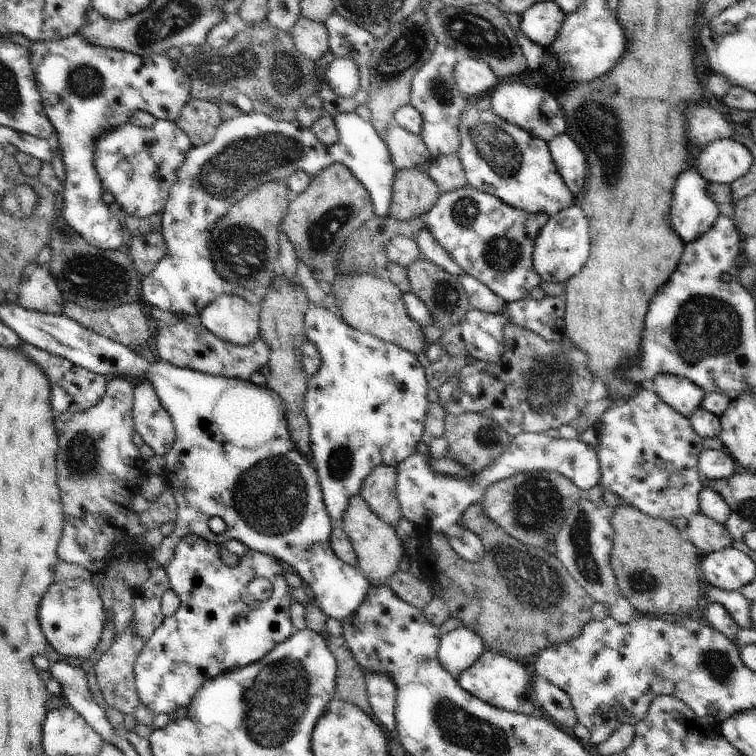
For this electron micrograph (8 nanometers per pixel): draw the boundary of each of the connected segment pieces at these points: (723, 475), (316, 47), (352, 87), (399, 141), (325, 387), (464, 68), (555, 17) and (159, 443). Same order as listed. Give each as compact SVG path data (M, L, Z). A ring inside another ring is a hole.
M704 449L699 456L700 480L724 480L739 471L735 460L724 449Z
M298 18L296 24L290 32L296 50L306 56L310 60L320 60L322 56L328 54L328 30L324 26L324 22Z
M352 58L332 60L332 64L326 68L326 78L332 90L336 90L336 94L342 98L352 98L358 92L360 71Z
M392 126L386 132L384 142L398 171L408 168L423 168L431 160L430 150L424 144L422 136L412 134L402 127Z
M311 308L304 314L304 328L306 328L306 341L312 342L320 356L322 356L322 364L318 368L318 372L313 374L308 381L307 391L304 397L304 412L309 420L309 443L313 464L316 466L316 472L320 478L321 489L323 492L323 500L326 505L327 513L332 520L342 520L344 518L344 510L350 502L350 497L356 496L366 480L366 476L370 474L380 464L388 466L396 466L400 462L404 462L408 456L415 453L417 444L422 441L424 434L426 414L428 414L428 406L430 402L427 399L430 386L426 380L426 368L418 361L417 356L404 348L400 348L398 344L390 341L382 340L377 336L360 332L360 330L352 328L338 314L325 308Z
M467 56L454 66L456 88L470 101L475 101L491 93L500 81L484 60Z
M554 1L536 3L521 15L518 33L543 49L550 48L565 18L562 9Z
M142 380L134 391L134 430L140 434L144 445L153 448L155 454L165 456L174 446L176 438L172 416L160 406L160 400L152 382Z

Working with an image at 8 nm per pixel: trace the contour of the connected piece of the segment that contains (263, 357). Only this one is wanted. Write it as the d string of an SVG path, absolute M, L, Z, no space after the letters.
M186 321L178 322L174 326L159 323L156 336L152 341L161 361L174 364L180 368L188 368L214 376L224 376L226 378L242 378L250 380L253 374L259 372L262 366L266 366L270 360L270 348L262 337L254 340L254 344L248 346L236 346L228 340L222 340L214 336L204 326L194 326Z

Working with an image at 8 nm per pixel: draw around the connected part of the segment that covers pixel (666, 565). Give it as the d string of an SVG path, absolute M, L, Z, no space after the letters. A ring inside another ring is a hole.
M618 505L611 514L610 524L614 528L614 546L610 553L610 566L622 596L644 615L652 614L654 617L661 617L664 614L685 614L686 617L694 617L699 601L704 601L699 585L702 557L696 552L697 546L676 529L671 521L644 514L632 505Z

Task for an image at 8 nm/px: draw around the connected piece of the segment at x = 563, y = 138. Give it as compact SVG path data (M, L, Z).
M566 133L559 134L548 141L552 160L558 168L562 180L570 188L572 194L578 194L586 180L586 156L578 148L578 144Z

